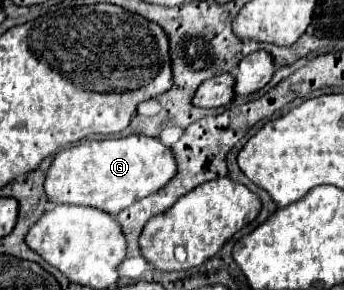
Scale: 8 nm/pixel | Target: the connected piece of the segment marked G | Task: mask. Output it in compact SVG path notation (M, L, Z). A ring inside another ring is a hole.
M128 135L120 139L86 141L60 151L48 169L44 191L52 203L88 205L116 217L122 209L166 187L174 175L176 157L170 147L154 137Z

